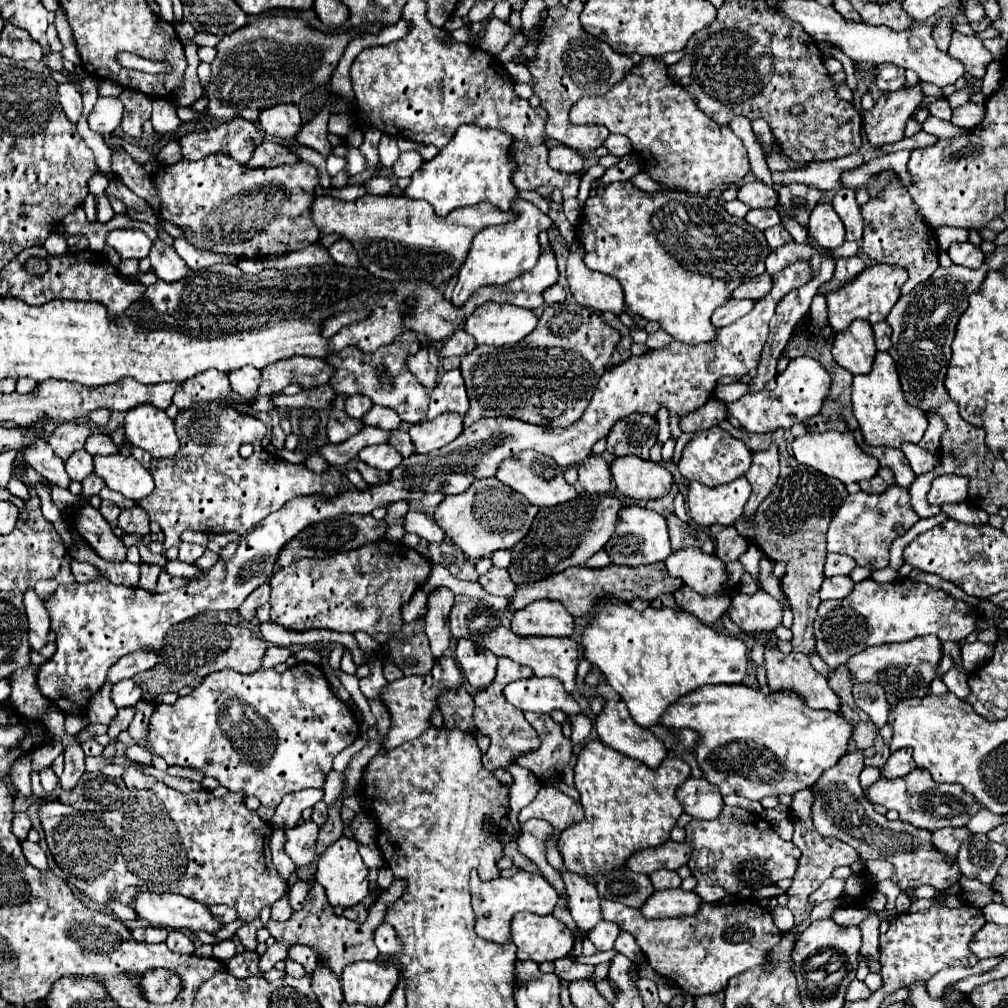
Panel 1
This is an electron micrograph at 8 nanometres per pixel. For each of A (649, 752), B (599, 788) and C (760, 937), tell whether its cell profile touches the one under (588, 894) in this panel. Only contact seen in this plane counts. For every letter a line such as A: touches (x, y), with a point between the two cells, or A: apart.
A: apart
B: touches (575, 872)
C: touches (600, 909)

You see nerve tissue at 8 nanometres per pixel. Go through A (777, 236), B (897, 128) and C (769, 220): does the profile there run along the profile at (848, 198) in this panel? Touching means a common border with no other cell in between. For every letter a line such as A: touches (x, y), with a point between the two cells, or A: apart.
A: apart
B: apart
C: apart

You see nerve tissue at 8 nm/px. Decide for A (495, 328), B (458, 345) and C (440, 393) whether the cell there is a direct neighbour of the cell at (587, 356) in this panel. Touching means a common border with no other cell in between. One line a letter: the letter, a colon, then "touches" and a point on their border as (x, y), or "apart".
A: touches (515, 343)
B: touches (470, 352)
C: touches (465, 390)

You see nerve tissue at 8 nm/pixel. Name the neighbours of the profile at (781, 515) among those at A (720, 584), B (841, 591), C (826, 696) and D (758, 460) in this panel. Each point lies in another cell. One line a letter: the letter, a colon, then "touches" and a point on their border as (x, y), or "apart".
A: apart
B: touches (820, 588)
C: touches (801, 652)
D: touches (775, 483)

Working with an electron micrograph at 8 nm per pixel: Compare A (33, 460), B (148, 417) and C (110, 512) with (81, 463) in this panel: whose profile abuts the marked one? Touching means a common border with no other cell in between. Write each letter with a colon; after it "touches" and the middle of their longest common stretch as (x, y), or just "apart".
A: touches (67, 471)
B: apart
C: apart

